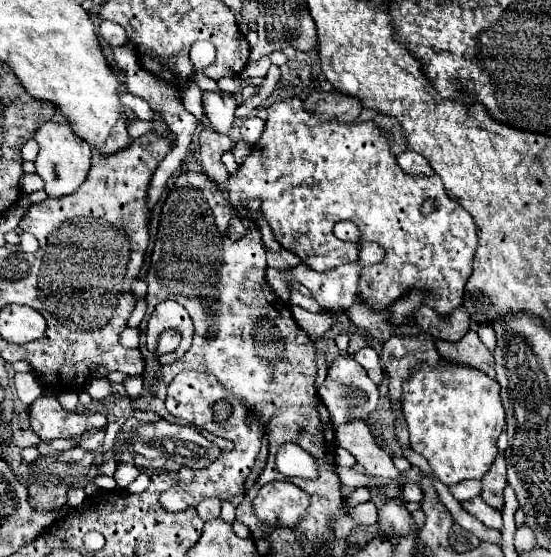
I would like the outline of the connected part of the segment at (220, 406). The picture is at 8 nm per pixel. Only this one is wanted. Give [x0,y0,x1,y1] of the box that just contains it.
[214,399,232,421]

